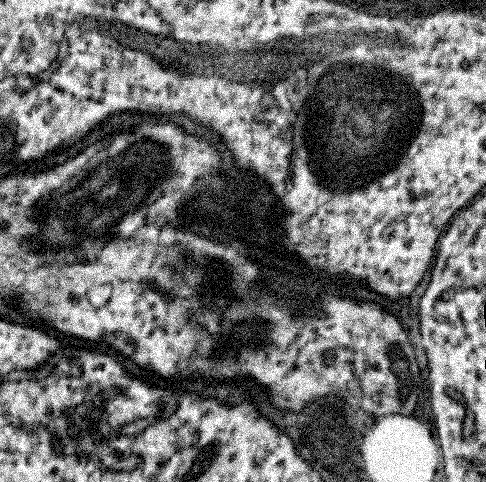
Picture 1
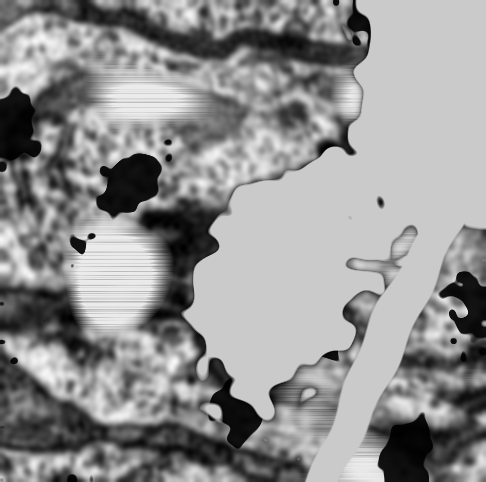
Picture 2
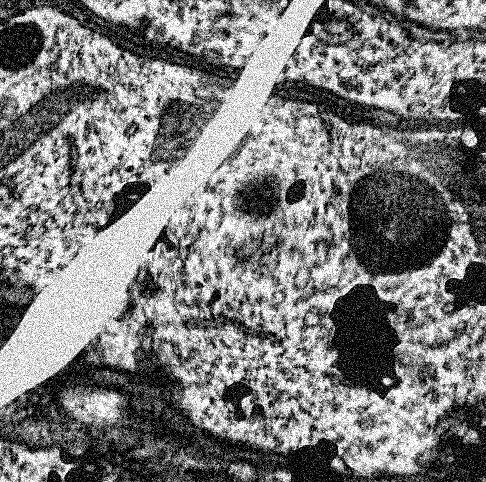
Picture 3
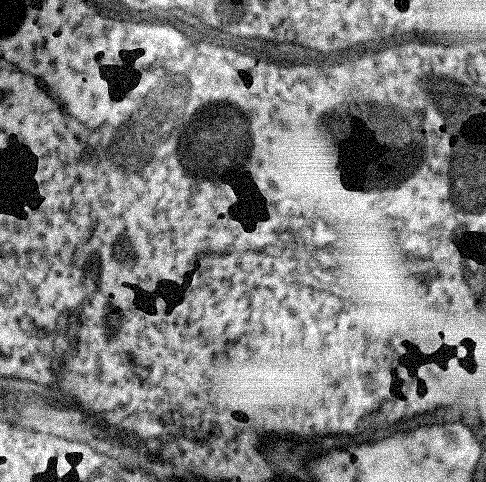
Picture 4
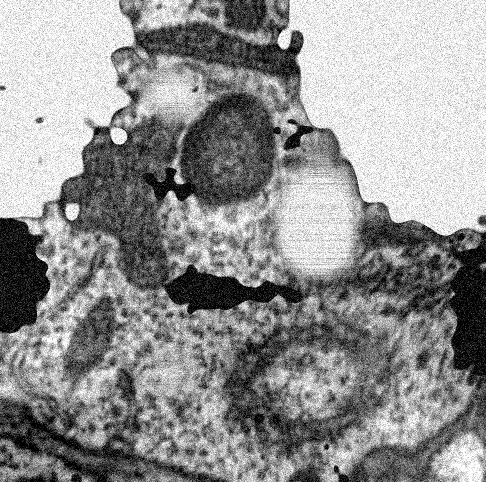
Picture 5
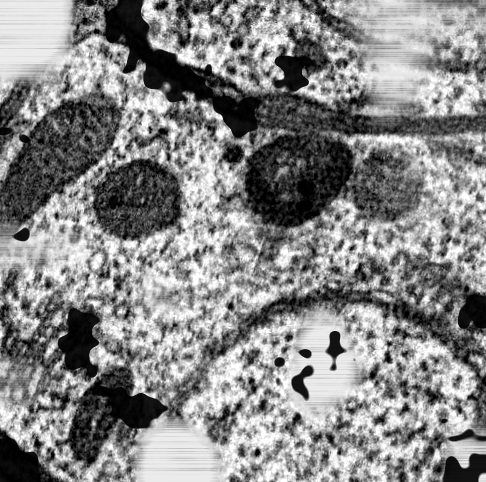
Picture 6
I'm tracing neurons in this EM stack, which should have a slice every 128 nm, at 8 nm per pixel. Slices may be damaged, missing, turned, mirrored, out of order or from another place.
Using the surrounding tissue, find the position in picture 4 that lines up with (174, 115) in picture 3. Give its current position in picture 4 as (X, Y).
(167, 74)

